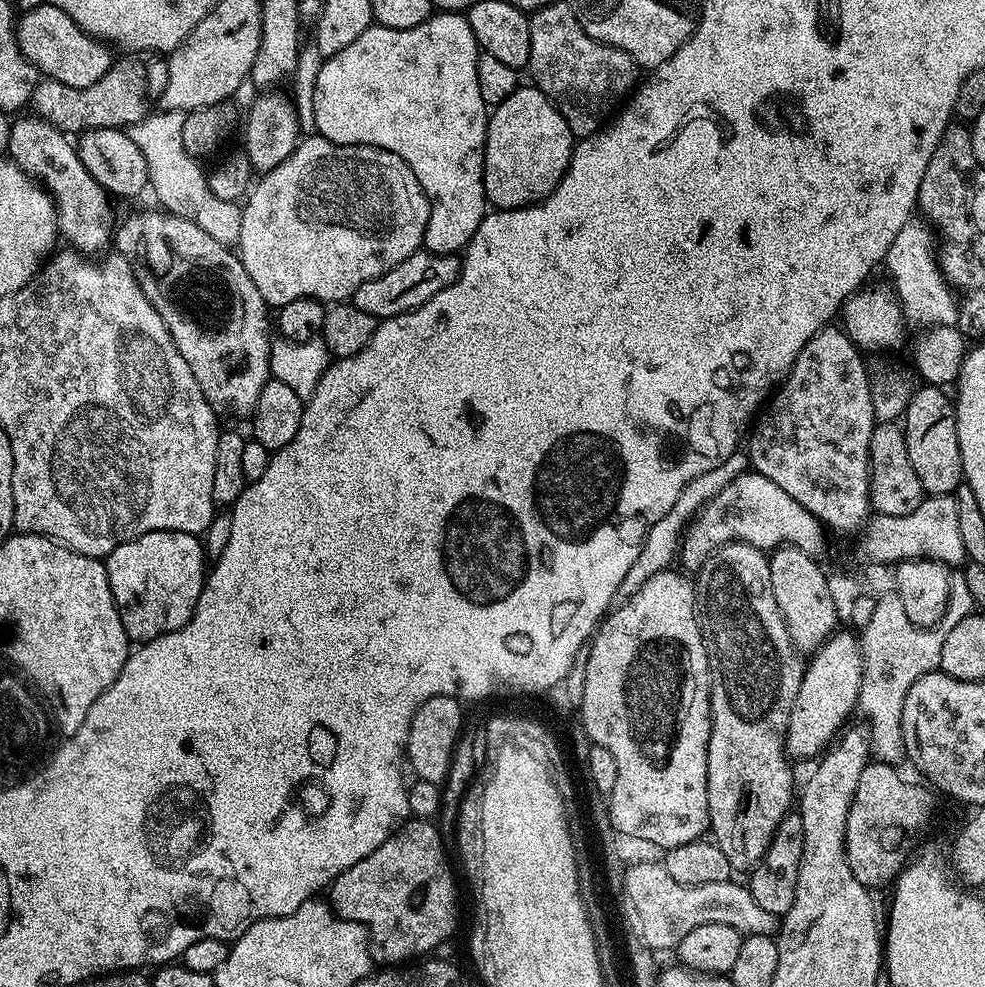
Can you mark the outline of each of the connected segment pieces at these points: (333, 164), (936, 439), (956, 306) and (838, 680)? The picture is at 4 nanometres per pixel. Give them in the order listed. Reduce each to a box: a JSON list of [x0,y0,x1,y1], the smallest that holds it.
[[238,134,432,306],[902,386,964,496],[886,218,962,326],[784,630,864,761]]

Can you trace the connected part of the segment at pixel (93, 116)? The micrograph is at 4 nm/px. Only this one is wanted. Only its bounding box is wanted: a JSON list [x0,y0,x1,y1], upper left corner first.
[30,54,148,134]

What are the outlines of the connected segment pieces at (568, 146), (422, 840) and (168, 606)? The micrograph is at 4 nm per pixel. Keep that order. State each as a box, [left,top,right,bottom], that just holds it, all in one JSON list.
[[484,86,574,209],[330,819,456,966],[106,532,205,642]]

